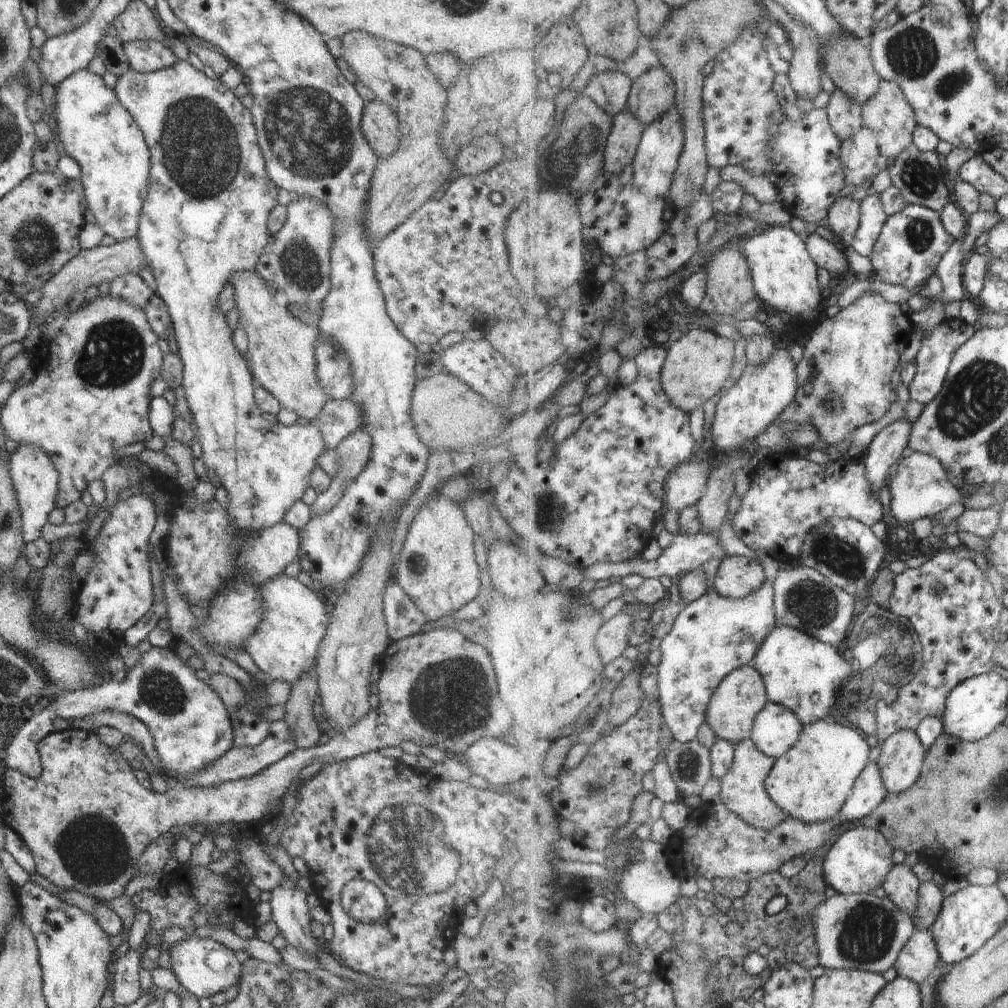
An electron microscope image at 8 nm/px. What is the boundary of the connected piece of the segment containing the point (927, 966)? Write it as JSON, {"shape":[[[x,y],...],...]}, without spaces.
{"shape":[[[917,930],[897,962],[898,976],[915,980],[922,986],[942,964],[942,956],[932,930]]]}

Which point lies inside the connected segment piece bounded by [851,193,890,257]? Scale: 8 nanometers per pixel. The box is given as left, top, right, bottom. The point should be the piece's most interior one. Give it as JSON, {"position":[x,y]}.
{"position":[874,219]}

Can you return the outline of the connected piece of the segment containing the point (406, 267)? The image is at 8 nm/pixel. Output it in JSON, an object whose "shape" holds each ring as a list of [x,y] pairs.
{"shape":[[[513,149],[505,160],[486,172],[472,176],[455,175],[446,185],[446,192],[440,200],[424,202],[412,217],[396,226],[374,249],[374,276],[384,294],[388,316],[414,346],[434,345],[449,332],[464,333],[464,330],[469,330],[466,328],[466,310],[470,310],[470,318],[474,318],[476,324],[488,324],[490,320],[538,320],[546,314],[554,314],[546,310],[546,304],[538,294],[531,297],[520,290],[511,273],[504,236],[508,215],[522,201],[532,197],[538,199],[547,186],[541,176],[539,161],[539,153],[532,158],[526,152]]]}

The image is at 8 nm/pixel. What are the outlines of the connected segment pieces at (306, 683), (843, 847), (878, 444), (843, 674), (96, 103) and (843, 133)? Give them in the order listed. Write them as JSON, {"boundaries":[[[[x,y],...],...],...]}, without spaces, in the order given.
{"boundaries":[[[[316,665],[300,680],[292,683],[290,698],[284,704],[284,722],[288,724],[294,744],[299,749],[308,749],[321,744],[326,738],[314,720],[312,708],[314,697],[318,695],[318,674]]],[[[869,826],[852,827],[845,833],[842,833],[840,838],[836,840],[832,848],[825,857],[825,868],[827,872],[827,881],[837,892],[845,895],[857,895],[864,893],[872,893],[879,886],[883,886],[887,882],[888,875],[891,874],[895,867],[894,860],[894,844],[884,836],[880,829],[875,829]]],[[[900,419],[880,431],[868,446],[864,459],[868,464],[868,478],[878,494],[882,486],[889,486],[889,472],[903,460],[913,430],[912,422]]],[[[777,626],[764,641],[754,665],[765,676],[770,702],[791,708],[806,728],[831,719],[838,708],[840,686],[846,678],[854,677],[854,662],[844,658],[840,650],[800,629]]],[[[91,71],[74,72],[57,87],[54,112],[58,137],[66,155],[80,166],[84,198],[96,225],[115,241],[137,237],[138,220],[150,190],[150,152],[142,130],[103,78]]],[[[836,88],[831,97],[827,110],[832,128],[842,140],[849,139],[864,127],[863,104],[840,88]]]]}

